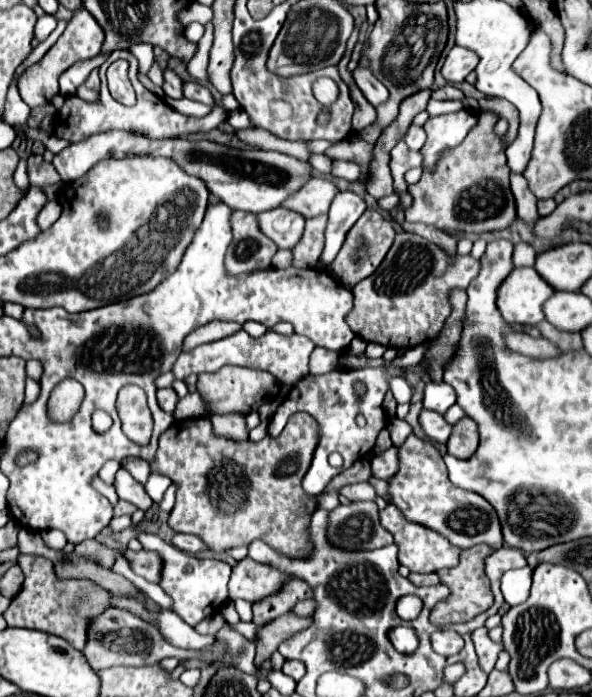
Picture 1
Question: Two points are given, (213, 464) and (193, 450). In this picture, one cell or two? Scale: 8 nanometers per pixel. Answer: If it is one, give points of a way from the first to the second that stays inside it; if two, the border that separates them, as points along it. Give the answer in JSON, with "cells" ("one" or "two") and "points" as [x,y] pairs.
{"cells":"one","points":[[204,456]]}

